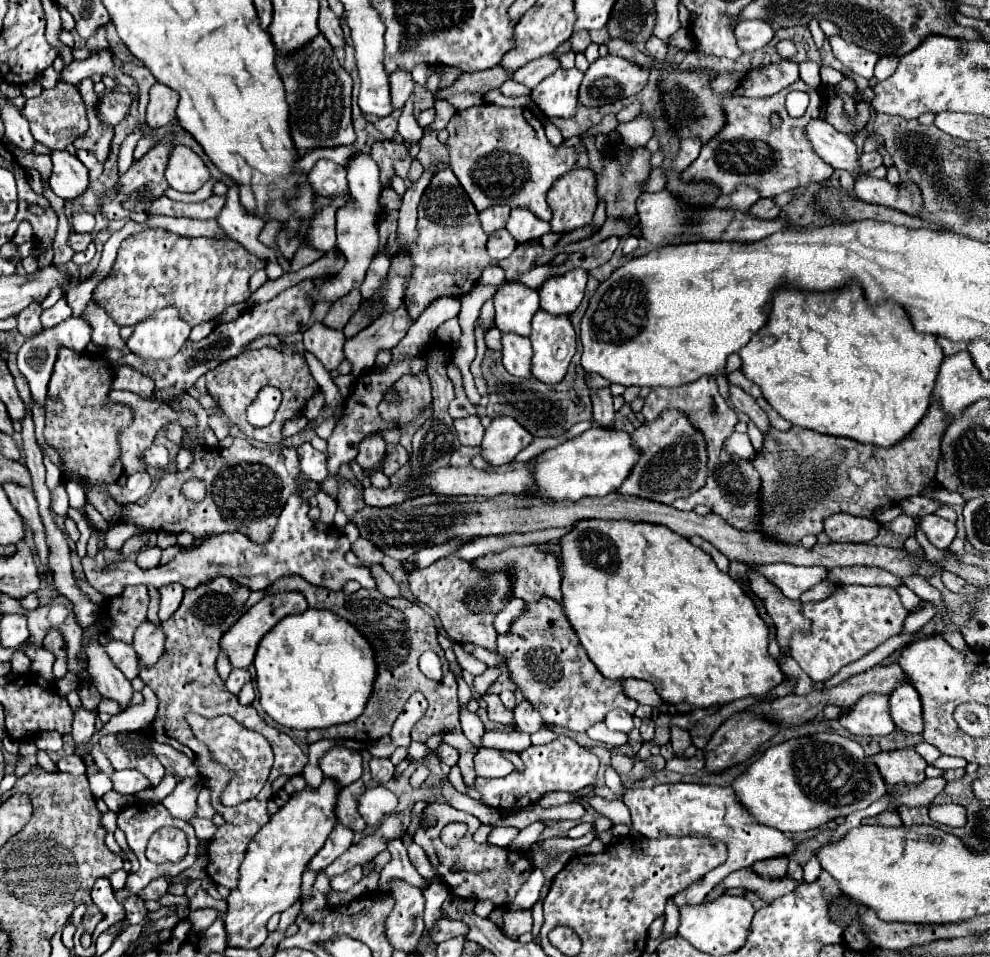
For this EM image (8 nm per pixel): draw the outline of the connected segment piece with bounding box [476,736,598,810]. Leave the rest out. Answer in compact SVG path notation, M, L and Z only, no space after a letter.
M558 736L558 740L546 746L530 746L522 752L522 760L526 764L524 772L514 770L512 774L502 778L476 778L476 790L482 794L482 804L496 810L520 810L538 802L550 790L562 792L578 792L596 780L598 772L598 756L576 744L568 736Z

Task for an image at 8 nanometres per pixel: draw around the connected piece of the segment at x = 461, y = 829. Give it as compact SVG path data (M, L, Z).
M448 824L444 830L442 830L442 842L444 844L456 844L466 832L466 826L464 824Z

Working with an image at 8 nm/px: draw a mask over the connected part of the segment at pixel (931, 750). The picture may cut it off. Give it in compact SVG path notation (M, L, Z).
M918 744L918 746L914 746L914 750L916 750L928 764L932 764L932 762L940 756L938 748L934 748L932 744Z

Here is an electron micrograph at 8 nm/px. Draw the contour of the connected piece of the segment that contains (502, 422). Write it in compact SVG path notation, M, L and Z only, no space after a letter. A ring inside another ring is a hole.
M502 416L492 420L490 428L486 428L484 440L480 444L482 448L482 458L490 466L502 466L508 464L516 458L520 450L524 450L534 436L524 430L516 420L510 416Z

